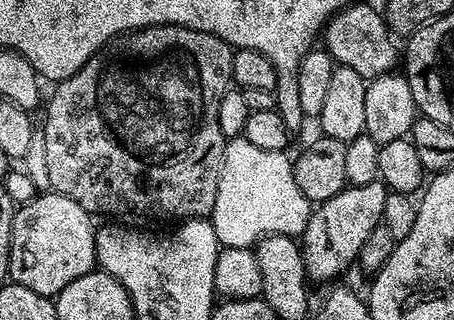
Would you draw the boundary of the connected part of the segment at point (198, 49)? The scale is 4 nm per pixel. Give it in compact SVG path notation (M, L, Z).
M151 24L149 28L141 28L139 32L125 32L123 36L117 36L97 52L92 58L88 58L88 62L84 62L84 66L80 66L80 70L76 70L76 74L72 74L66 80L57 81L54 93L49 93L48 99L45 101L46 108L46 125L41 125L40 131L44 136L45 149L47 151L48 164L48 182L53 191L64 194L68 198L72 198L72 202L80 202L80 206L84 206L84 210L91 214L99 212L102 216L147 216L150 220L174 220L170 222L181 222L191 218L206 218L211 215L216 206L217 184L220 182L220 174L222 168L222 157L225 154L228 138L220 130L220 122L218 121L218 111L220 110L220 98L224 98L224 94L232 84L232 58L234 52L229 44L226 44L220 38L216 38L207 32L197 32L191 28L185 28L179 24Z

